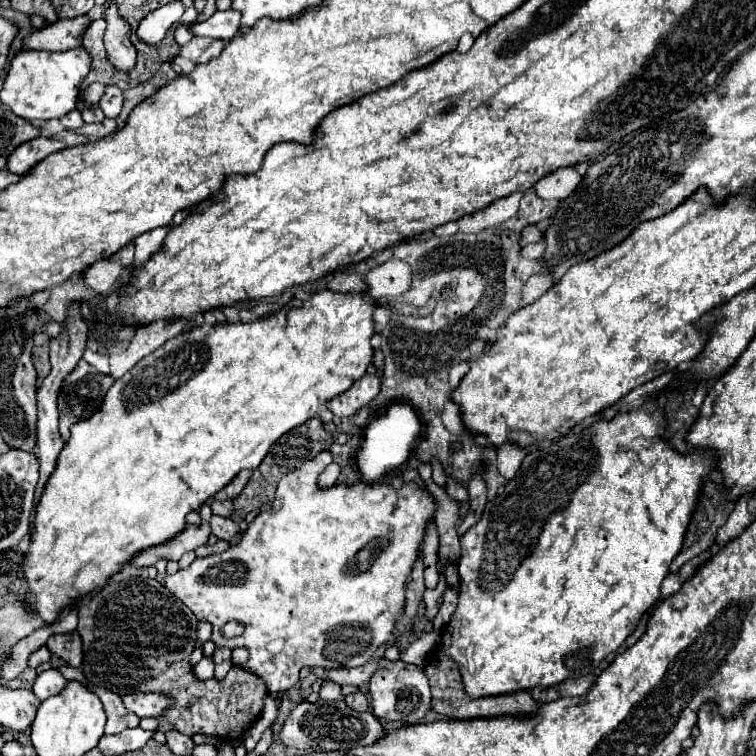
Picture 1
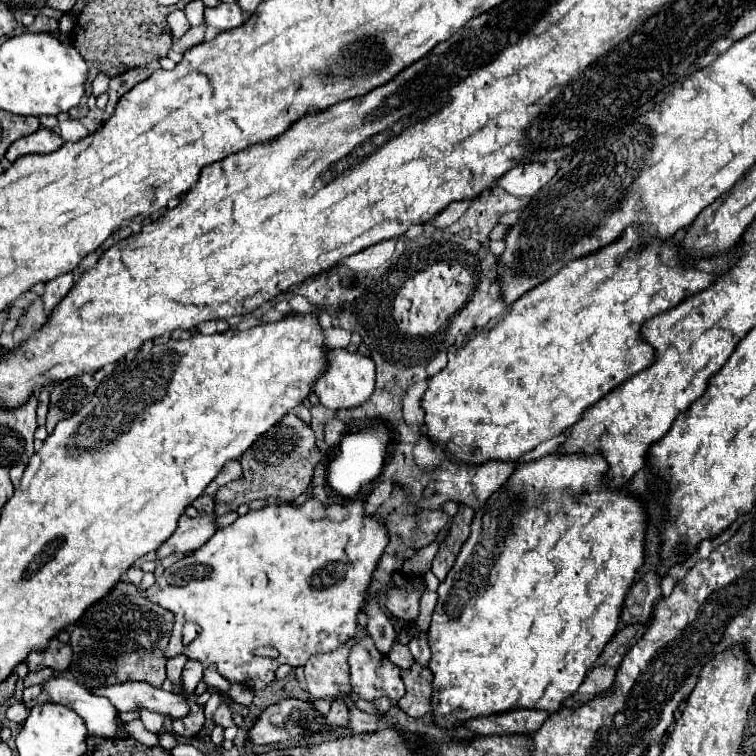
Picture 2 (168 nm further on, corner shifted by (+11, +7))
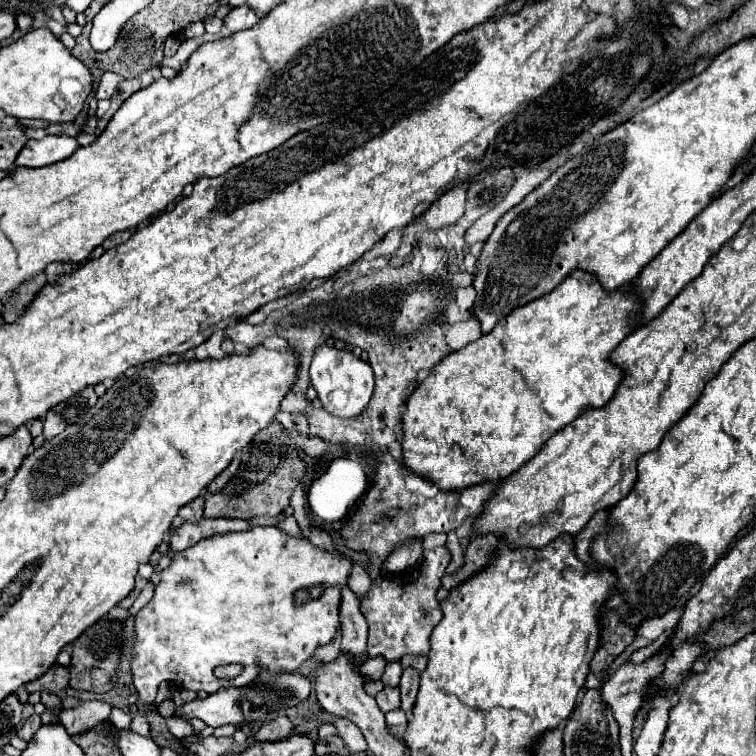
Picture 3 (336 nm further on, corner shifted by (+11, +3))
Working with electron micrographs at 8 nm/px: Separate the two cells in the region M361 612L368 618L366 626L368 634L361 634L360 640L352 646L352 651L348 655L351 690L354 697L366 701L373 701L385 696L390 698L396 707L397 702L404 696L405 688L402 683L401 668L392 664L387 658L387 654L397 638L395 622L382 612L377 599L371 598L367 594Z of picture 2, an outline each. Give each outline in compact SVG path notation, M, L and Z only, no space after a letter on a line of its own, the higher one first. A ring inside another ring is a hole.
M367 594L361 612L368 618L367 633L372 637L377 650L380 654L387 655L397 638L395 622L391 621L388 615L382 612L377 599L371 598Z
M361 634L360 640L352 646L352 651L348 655L348 664L350 686L354 697L373 701L385 696L390 698L396 707L397 702L404 696L405 688L402 683L401 668L392 664L387 655L380 654L369 634Z

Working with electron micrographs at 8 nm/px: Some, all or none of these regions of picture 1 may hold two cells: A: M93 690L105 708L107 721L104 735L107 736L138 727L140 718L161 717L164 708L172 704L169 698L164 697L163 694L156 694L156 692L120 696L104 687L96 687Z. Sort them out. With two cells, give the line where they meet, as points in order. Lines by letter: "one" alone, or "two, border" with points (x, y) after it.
A: two, border (122, 696), (122, 703), (140, 717)

